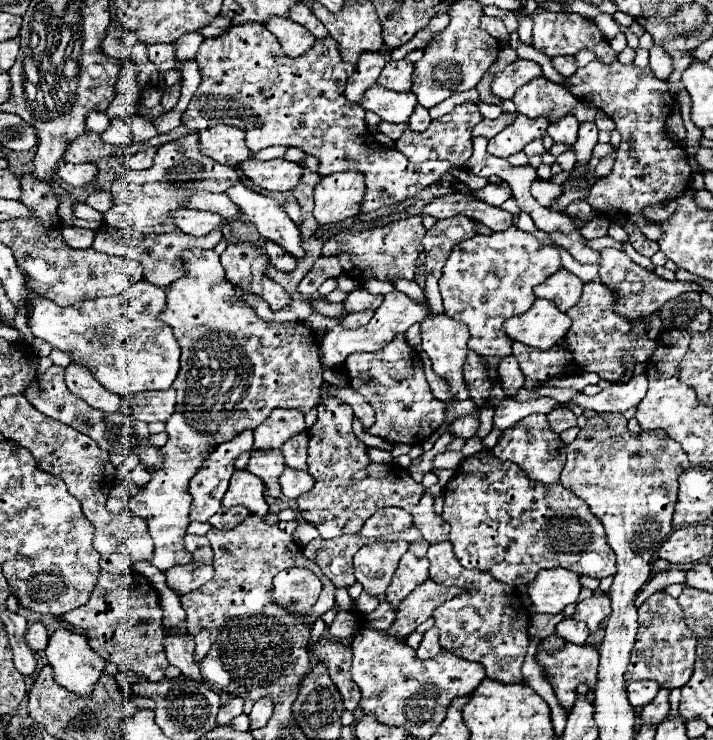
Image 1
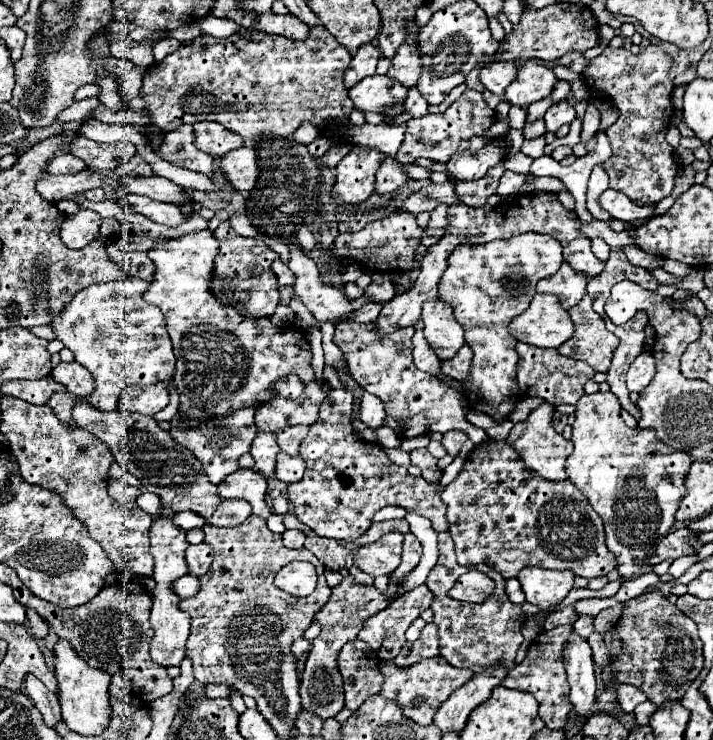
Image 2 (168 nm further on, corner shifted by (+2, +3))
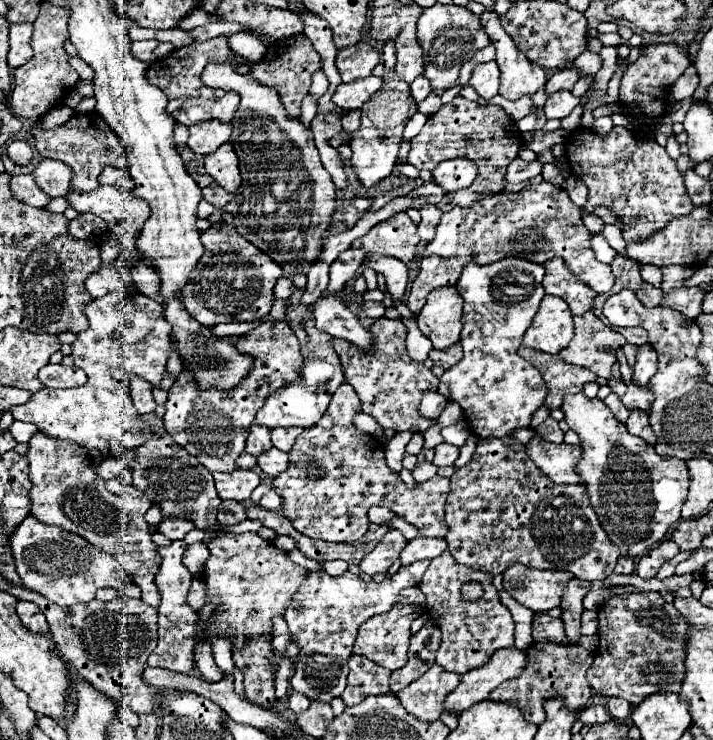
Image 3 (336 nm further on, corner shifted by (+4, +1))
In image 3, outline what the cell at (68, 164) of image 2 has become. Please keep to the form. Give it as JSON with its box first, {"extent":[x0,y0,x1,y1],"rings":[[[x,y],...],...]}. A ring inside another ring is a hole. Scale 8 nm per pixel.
{"extent":[33,159,71,197],"rings":[[[43,159],[35,171],[33,171],[35,181],[39,187],[49,195],[49,197],[63,197],[71,185],[71,167],[63,165],[61,161],[53,159]]]}

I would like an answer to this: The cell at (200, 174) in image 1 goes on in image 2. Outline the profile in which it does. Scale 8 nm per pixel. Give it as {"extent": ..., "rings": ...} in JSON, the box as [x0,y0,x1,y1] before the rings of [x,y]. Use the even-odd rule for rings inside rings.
{"extent":[159,125,217,177],"rings":[[[181,125],[179,129],[165,133],[159,153],[171,165],[179,165],[179,167],[185,167],[185,169],[209,175],[209,177],[217,171],[215,159],[209,157],[207,153],[201,153],[195,147],[193,125]]]}

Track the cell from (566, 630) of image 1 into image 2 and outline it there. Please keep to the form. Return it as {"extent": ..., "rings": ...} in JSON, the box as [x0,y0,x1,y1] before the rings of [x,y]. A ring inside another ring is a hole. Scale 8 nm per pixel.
{"extent":[573,615,593,637],"rings":[[[581,615],[575,623],[573,623],[573,631],[579,635],[579,637],[589,637],[591,631],[593,631],[593,617],[589,615]]]}

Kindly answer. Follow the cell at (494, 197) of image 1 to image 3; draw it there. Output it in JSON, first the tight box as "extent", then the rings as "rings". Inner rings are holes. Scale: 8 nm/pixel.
{"extent":[507,157,543,183],"rings":[[[519,157],[511,161],[511,165],[507,167],[507,183],[523,183],[523,181],[529,181],[533,177],[537,177],[543,169],[543,163],[539,161],[531,161],[531,163],[523,163]]]}

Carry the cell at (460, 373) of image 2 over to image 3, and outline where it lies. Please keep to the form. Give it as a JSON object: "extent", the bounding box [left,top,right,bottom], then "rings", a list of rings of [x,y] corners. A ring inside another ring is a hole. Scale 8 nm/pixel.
{"extent":[429,343,463,369],"rings":[[[455,343],[455,345],[447,347],[447,349],[431,349],[431,353],[429,353],[429,359],[433,359],[433,363],[443,367],[443,369],[449,369],[455,363],[459,363],[461,357],[463,357],[461,343]]]}

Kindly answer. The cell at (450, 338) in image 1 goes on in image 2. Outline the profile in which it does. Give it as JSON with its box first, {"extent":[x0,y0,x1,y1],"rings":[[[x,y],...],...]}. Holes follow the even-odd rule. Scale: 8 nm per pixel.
{"extent":[421,301,465,361],"rings":[[[441,301],[425,303],[421,319],[425,323],[425,329],[423,329],[425,339],[441,361],[455,357],[461,345],[465,345],[463,327],[455,321],[453,309],[449,305]]]}

